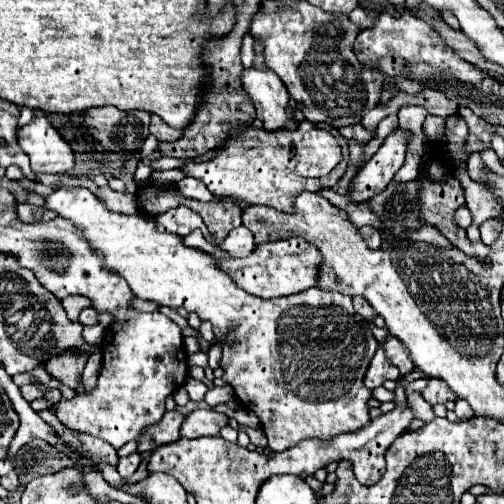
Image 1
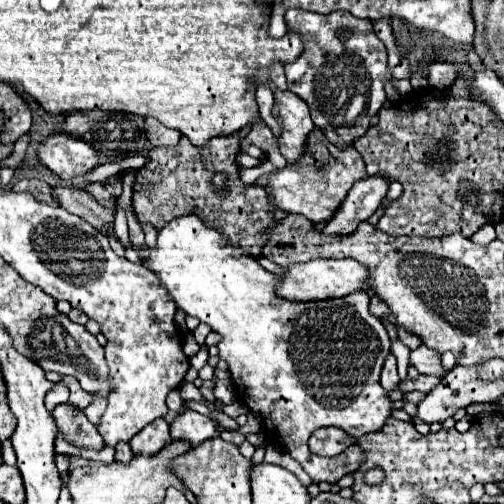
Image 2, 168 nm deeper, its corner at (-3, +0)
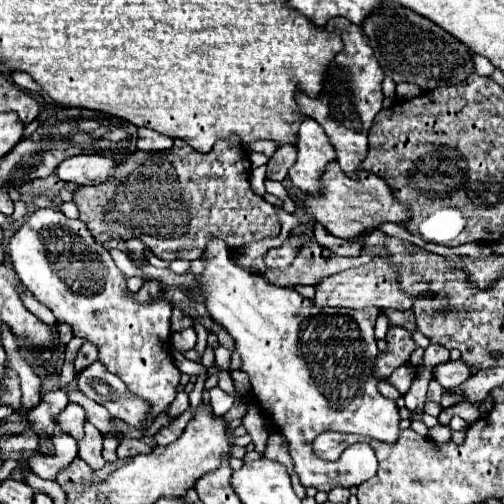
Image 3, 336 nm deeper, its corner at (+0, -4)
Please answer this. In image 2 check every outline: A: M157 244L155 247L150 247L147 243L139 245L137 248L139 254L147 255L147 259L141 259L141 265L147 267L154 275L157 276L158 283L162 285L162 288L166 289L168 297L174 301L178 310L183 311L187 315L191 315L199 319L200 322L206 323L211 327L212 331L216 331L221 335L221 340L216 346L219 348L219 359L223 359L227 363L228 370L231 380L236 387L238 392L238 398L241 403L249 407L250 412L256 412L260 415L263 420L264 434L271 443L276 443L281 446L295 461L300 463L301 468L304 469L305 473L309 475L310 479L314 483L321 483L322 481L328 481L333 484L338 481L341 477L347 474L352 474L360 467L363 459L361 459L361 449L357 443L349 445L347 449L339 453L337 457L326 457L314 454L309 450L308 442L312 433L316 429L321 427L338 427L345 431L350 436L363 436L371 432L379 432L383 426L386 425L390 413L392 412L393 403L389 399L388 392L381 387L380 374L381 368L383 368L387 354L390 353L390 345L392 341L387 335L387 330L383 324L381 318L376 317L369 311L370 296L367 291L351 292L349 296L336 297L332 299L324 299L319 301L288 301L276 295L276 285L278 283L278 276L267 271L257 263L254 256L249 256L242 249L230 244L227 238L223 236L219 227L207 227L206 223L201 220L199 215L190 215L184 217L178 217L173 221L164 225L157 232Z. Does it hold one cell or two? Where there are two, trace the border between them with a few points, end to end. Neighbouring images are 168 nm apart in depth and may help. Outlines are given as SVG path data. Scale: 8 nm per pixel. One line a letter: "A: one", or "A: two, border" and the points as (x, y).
A: one

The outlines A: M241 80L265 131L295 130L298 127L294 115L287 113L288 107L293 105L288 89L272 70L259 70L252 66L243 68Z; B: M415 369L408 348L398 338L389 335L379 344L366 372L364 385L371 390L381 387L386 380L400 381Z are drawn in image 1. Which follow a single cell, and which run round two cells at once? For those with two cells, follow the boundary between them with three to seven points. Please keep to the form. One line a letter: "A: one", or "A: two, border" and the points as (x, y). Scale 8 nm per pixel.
A: one
B: two, border (379, 348), (384, 351), (389, 360), (398, 369), (398, 379)

